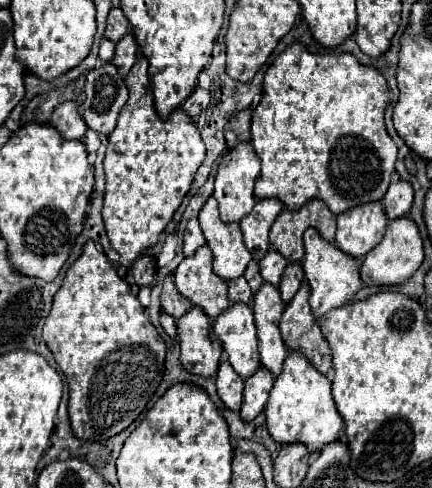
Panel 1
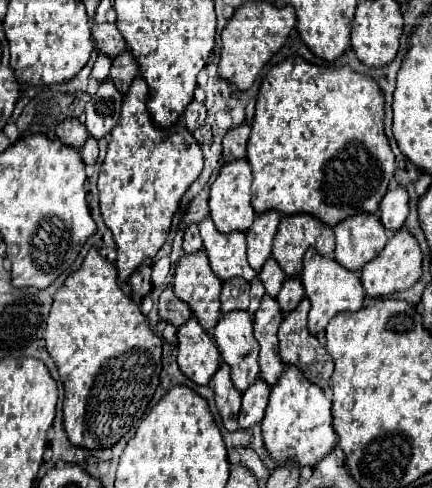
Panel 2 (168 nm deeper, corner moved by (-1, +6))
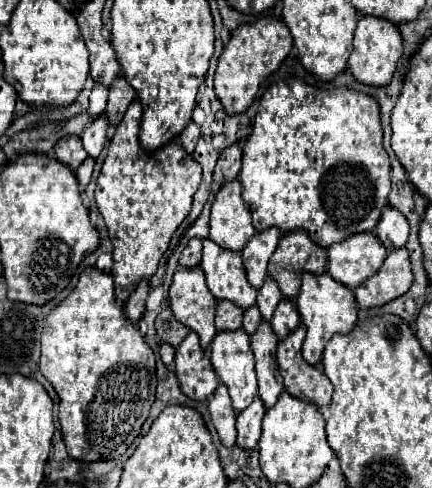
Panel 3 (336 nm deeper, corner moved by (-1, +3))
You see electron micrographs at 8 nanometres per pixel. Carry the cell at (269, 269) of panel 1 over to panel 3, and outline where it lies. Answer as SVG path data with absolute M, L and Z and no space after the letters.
M271 276L265 278L265 284L259 288L259 294L257 294L257 306L259 306L259 312L265 320L271 320L279 300L281 300L281 290L277 288L277 282L273 282Z

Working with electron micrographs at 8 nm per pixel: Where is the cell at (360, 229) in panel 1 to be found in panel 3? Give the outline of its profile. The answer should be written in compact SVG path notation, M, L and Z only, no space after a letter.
M361 232L345 238L327 248L329 252L329 268L327 272L341 284L349 288L357 288L363 280L373 276L385 256L387 248L377 240L373 232Z

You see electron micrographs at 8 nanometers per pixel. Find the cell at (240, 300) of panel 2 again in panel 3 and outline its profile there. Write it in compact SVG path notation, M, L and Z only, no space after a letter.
M229 300L217 302L217 314L215 314L217 330L239 330L241 320L243 320L243 308L237 308L237 304L229 304Z

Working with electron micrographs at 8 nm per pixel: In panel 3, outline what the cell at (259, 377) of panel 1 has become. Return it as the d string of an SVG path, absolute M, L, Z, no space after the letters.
M259 396L251 402L251 406L247 406L243 412L237 414L237 444L241 448L251 450L257 446L261 436L263 414L265 414L265 406Z

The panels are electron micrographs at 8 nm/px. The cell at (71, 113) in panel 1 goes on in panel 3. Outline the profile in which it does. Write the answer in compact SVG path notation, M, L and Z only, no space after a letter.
M65 136L57 142L57 148L55 150L55 158L67 166L71 166L73 170L79 168L79 164L87 158L87 152L81 144L81 138L79 136Z

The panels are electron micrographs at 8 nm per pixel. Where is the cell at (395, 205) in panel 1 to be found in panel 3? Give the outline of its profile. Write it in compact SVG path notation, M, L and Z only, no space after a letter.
M385 206L383 214L381 214L381 220L375 228L375 234L387 250L401 248L401 246L405 246L405 242L409 238L407 218L397 208Z

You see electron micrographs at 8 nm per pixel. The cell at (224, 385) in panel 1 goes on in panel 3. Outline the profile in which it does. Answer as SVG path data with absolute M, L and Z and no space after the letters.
M219 384L217 390L213 392L213 396L209 400L209 412L211 412L211 420L217 428L217 434L223 442L223 446L231 448L235 444L235 438L237 438L237 432L235 432L237 412L231 406L231 398L227 394L225 384Z

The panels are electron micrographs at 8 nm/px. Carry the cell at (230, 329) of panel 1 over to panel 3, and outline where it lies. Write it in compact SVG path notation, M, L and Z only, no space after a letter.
M241 328L237 332L217 332L211 342L211 364L223 384L229 388L229 396L233 400L233 408L241 412L247 408L257 396L257 378L255 378L255 356L251 350L249 334Z

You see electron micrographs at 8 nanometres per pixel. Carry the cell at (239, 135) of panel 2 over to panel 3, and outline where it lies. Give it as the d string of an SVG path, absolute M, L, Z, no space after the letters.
M231 144L225 152L221 152L215 166L213 180L217 186L221 186L225 182L235 180L239 176L239 170L241 170L241 148L239 144Z

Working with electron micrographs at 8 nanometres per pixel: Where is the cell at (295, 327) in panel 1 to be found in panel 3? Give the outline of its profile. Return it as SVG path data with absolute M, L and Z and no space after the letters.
M299 324L295 332L285 336L277 346L277 362L281 376L285 380L285 390L301 400L327 406L331 402L333 386L323 370L311 366L301 356L301 346L305 340L305 326Z

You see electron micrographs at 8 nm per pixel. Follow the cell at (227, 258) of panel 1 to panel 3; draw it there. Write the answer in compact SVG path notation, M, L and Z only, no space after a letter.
M203 240L203 260L201 268L207 276L207 286L211 294L219 300L231 300L241 308L249 308L255 302L257 290L245 280L245 266L241 252L229 252L213 244L213 240Z

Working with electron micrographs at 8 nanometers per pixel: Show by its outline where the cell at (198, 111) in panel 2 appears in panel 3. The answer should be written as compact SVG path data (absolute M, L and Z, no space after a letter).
M191 120L187 126L185 126L185 130L181 132L181 136L179 136L179 142L181 142L181 146L191 154L193 150L195 150L195 144L197 144L197 140L199 140L199 126Z

